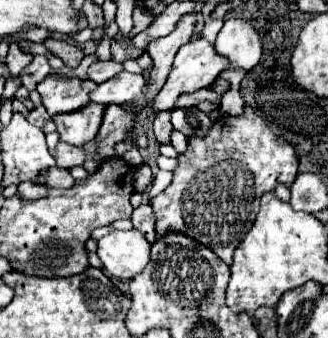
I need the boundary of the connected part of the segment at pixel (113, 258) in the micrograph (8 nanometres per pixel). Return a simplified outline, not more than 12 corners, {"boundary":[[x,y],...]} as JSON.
{"boundary":[[136,231],[98,239],[104,269],[118,279],[142,273],[150,243]]}

